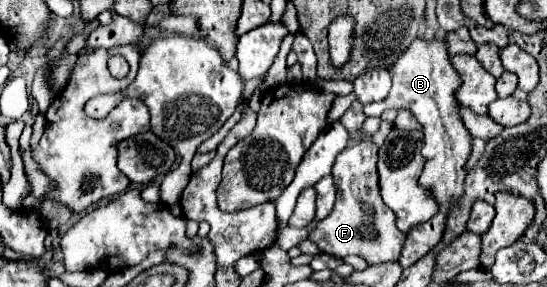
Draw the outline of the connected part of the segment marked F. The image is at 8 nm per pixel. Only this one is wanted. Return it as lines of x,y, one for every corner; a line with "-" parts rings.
374,142
354,144
338,154
338,160
332,168
334,184
338,190
336,204
330,216
326,216
326,220
320,220
308,236
318,246
320,252
336,258
356,254
362,256
368,262
368,266
398,260
406,234
398,232
396,216
380,196
376,162
378,162
378,146

